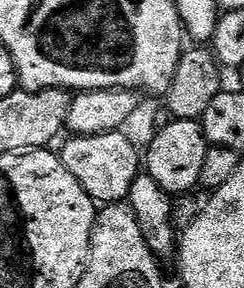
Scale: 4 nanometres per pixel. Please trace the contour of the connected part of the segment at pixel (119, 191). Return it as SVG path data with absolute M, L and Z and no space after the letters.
M120 130L93 136L72 135L71 140L62 141L61 155L65 170L69 170L69 174L81 182L92 200L103 206L126 201L131 195L133 182L141 176L140 149L139 152L135 149L134 142L125 133Z

